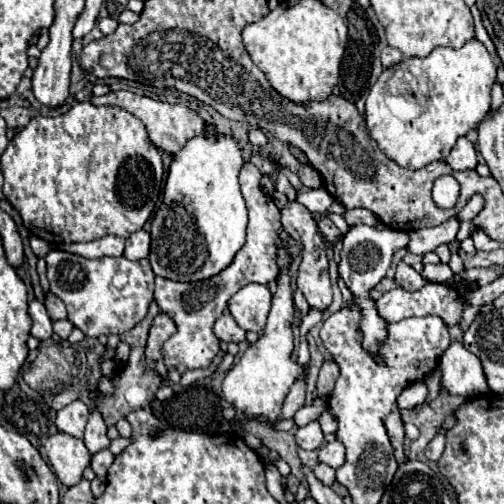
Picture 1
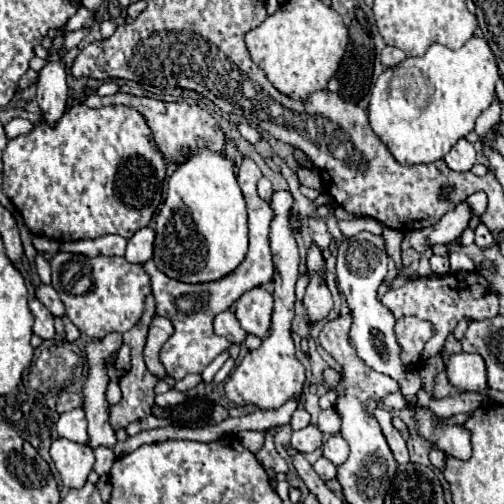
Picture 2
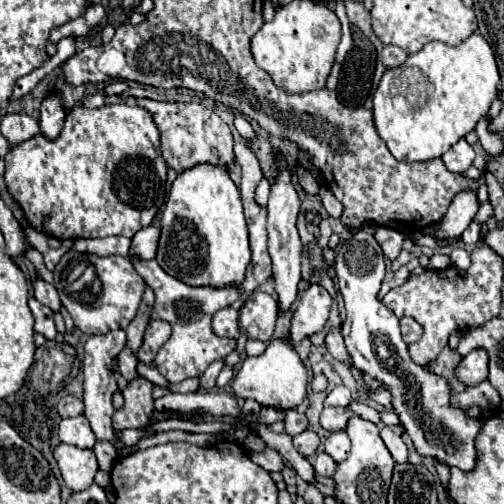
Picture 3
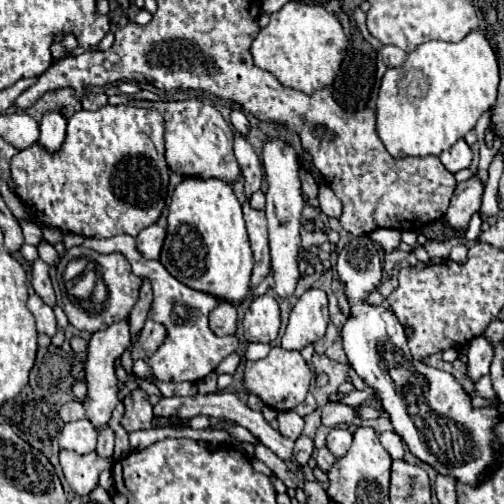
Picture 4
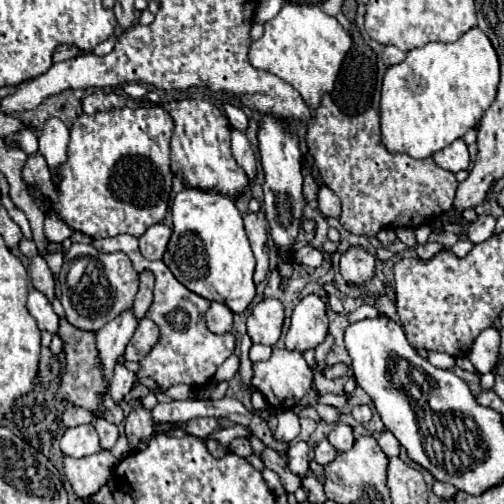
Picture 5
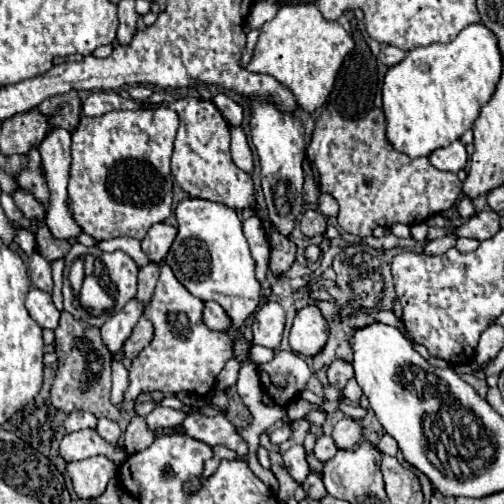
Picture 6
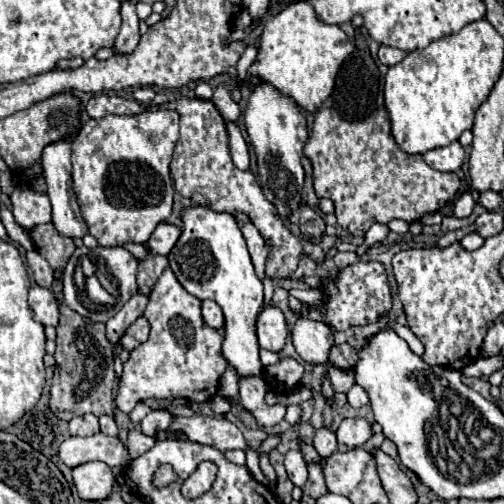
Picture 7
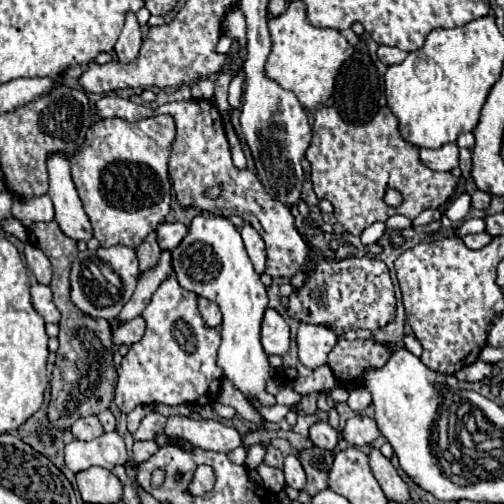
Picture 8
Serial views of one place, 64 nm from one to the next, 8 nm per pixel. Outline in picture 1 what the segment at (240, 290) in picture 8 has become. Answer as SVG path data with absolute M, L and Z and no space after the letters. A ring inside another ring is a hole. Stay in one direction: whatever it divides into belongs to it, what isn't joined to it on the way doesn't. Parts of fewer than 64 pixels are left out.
M220 134L192 138L174 154L164 200L152 220L148 260L154 274L178 282L198 282L220 274L232 264L236 252L244 246L248 224L246 204L238 186L242 164L238 144Z

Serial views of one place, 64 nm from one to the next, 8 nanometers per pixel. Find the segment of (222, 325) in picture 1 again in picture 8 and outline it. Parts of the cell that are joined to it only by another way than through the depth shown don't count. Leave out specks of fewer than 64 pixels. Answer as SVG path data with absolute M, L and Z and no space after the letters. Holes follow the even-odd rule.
M198 298L198 310L200 310L200 314L208 326L212 326L212 328L220 326L222 316L220 316L220 308L216 302L206 300L206 298Z

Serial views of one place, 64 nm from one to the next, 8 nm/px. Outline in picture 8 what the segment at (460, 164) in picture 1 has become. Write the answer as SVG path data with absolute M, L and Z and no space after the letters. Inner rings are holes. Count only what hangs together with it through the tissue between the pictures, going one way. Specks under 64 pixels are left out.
M446 144L436 150L420 148L420 162L436 172L448 172L458 166L458 146Z

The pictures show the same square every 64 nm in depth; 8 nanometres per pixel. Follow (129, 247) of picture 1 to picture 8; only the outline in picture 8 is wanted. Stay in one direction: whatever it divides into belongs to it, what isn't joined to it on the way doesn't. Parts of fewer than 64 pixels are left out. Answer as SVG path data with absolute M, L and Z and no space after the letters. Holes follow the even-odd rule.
M162 222L158 228L158 244L162 250L172 250L176 248L176 244L180 244L180 240L188 234L188 228L182 222Z

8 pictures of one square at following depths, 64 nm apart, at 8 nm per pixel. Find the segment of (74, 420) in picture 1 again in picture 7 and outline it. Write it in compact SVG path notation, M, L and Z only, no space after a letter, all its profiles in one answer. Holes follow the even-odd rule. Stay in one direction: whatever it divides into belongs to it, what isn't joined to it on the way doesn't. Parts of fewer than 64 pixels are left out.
M94 434L88 438L72 436L60 446L60 458L68 468L76 468L80 464L88 464L92 460L100 460L110 468L120 466L126 468L132 458L128 456L126 446L120 442L118 436L104 436Z

